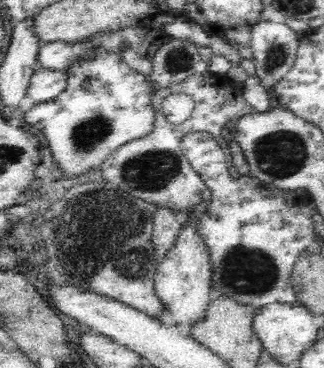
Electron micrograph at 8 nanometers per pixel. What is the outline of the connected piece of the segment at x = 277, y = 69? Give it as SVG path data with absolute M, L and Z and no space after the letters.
M284 21L260 22L250 33L256 78L269 92L294 66L302 33L286 26Z

